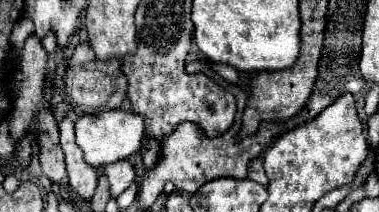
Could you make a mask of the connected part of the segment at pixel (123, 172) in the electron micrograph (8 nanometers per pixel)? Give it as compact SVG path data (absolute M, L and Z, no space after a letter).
M122 160L122 162L116 162L116 164L108 164L108 166L104 166L100 172L102 172L104 176L108 176L110 194L112 194L112 196L122 194L122 192L136 180L134 166L132 166L128 160Z

